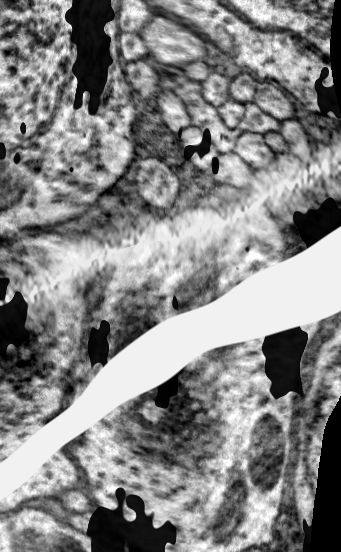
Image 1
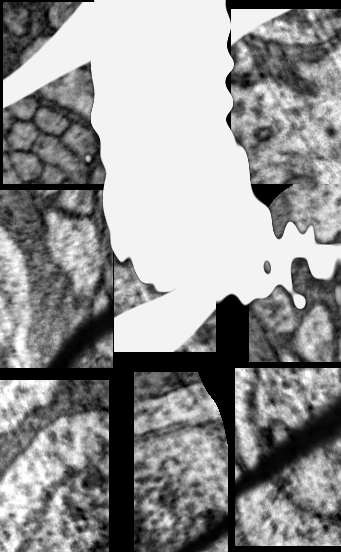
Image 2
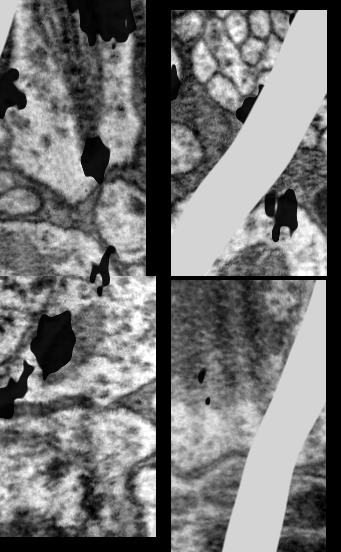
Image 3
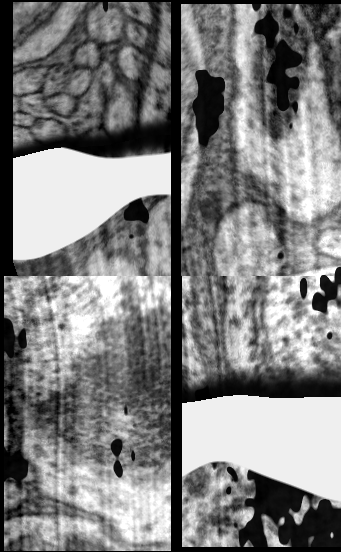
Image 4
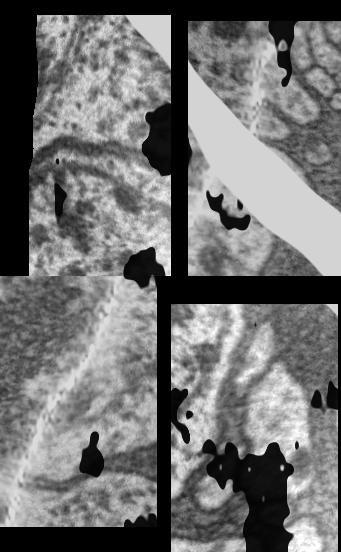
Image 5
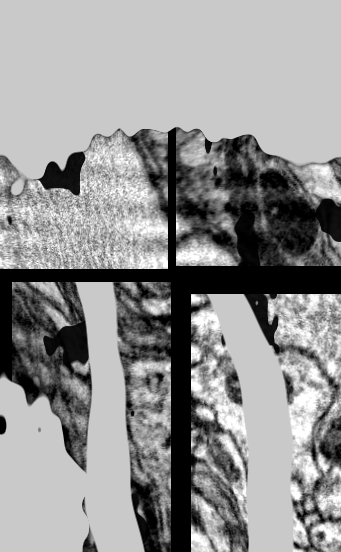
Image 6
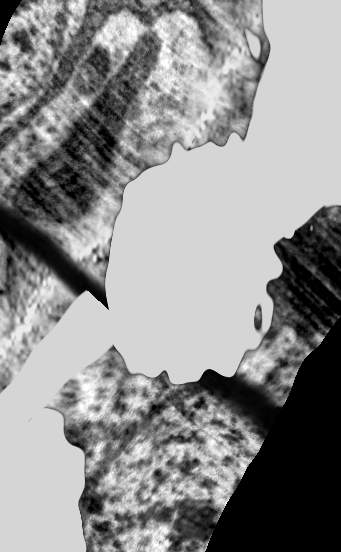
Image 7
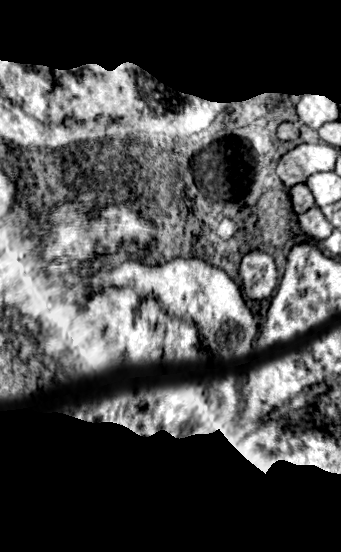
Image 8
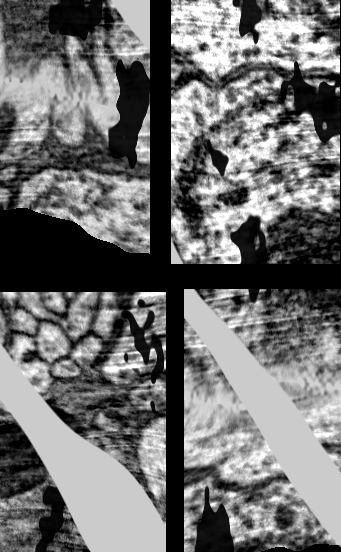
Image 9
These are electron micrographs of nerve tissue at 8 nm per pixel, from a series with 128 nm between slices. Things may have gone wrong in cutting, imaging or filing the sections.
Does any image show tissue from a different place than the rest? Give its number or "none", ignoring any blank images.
6

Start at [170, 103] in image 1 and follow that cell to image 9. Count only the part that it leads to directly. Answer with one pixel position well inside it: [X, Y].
[105, 324]

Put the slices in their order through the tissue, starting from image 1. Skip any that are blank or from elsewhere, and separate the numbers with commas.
1, 7, 3, 4, 8, 9, 5, 2

